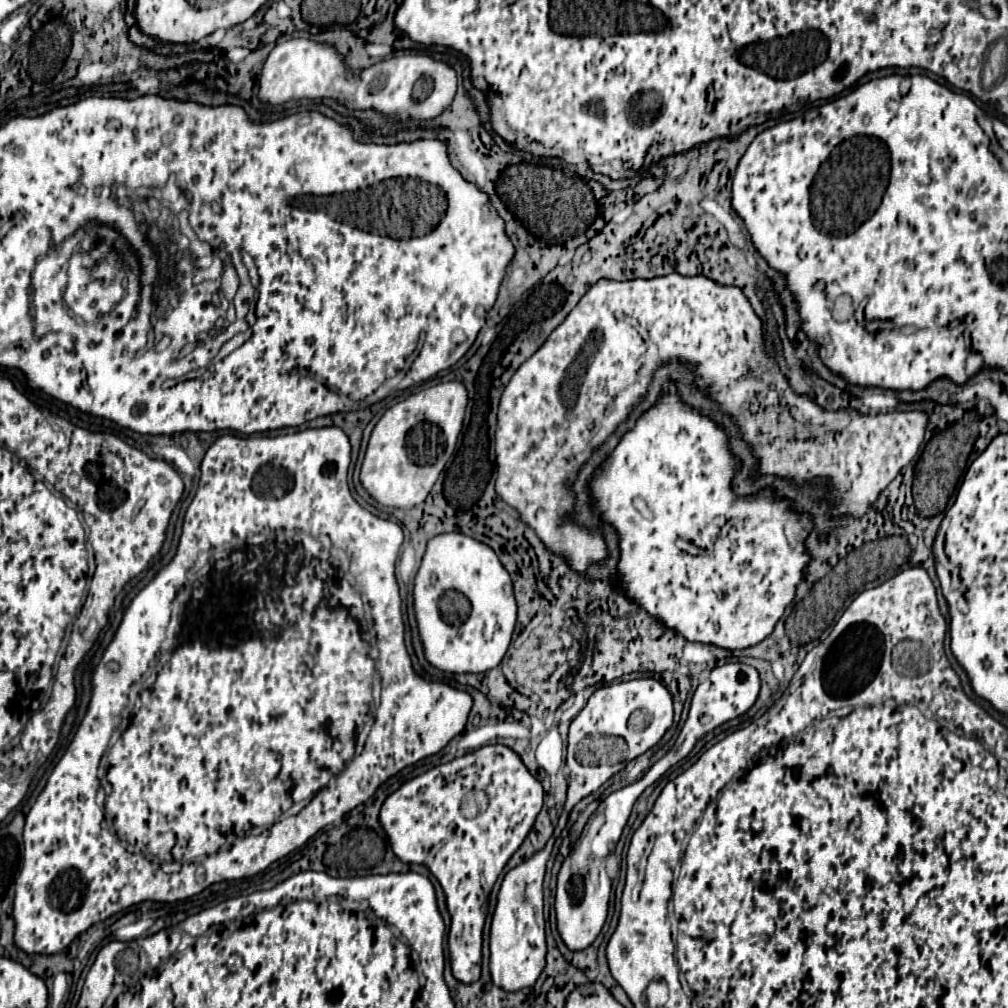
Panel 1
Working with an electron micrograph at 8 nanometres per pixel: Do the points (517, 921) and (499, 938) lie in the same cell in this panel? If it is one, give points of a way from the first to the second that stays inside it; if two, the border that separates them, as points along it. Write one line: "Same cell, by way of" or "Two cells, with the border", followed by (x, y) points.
Same cell, by way of (516, 937)

